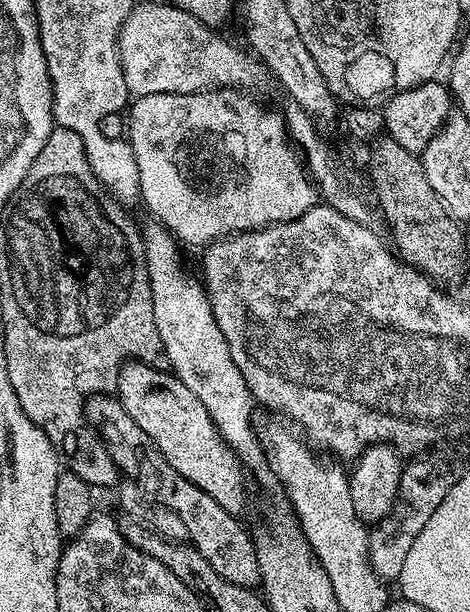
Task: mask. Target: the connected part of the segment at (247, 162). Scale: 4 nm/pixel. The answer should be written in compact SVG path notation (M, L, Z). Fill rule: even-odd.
M236 88L203 90L197 94L155 94L136 98L127 111L126 140L138 160L139 201L181 243L204 248L229 234L298 220L302 212L317 205L317 187L290 145L285 119L240 94L243 93Z

